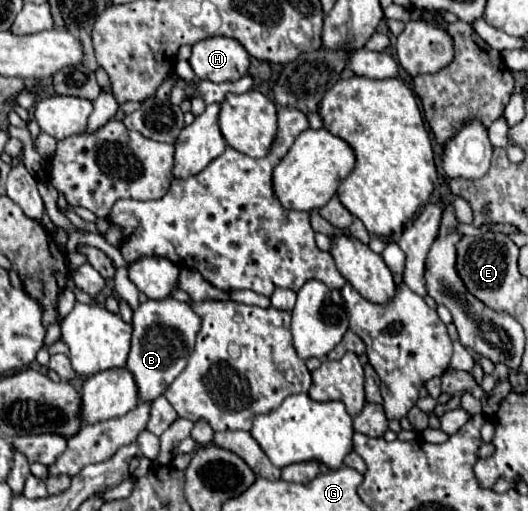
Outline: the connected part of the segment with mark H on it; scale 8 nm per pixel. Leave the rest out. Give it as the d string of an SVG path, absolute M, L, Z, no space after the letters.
M209 37L193 45L189 65L197 79L227 83L247 75L249 55L245 47L231 37Z

